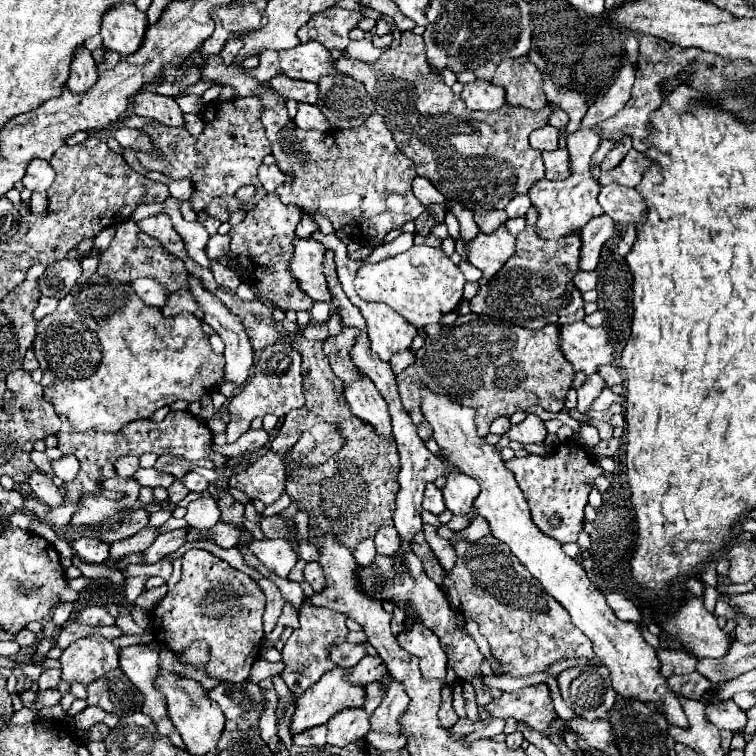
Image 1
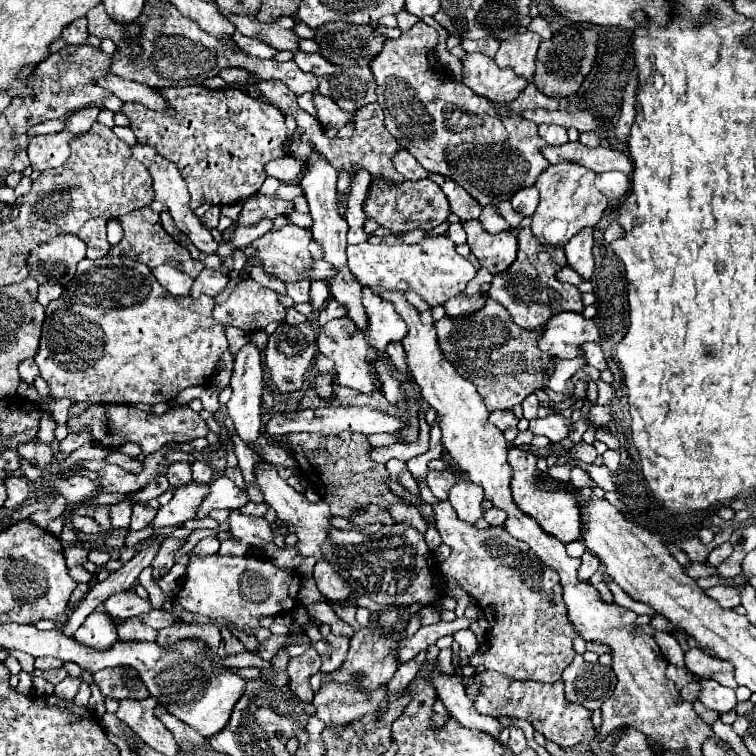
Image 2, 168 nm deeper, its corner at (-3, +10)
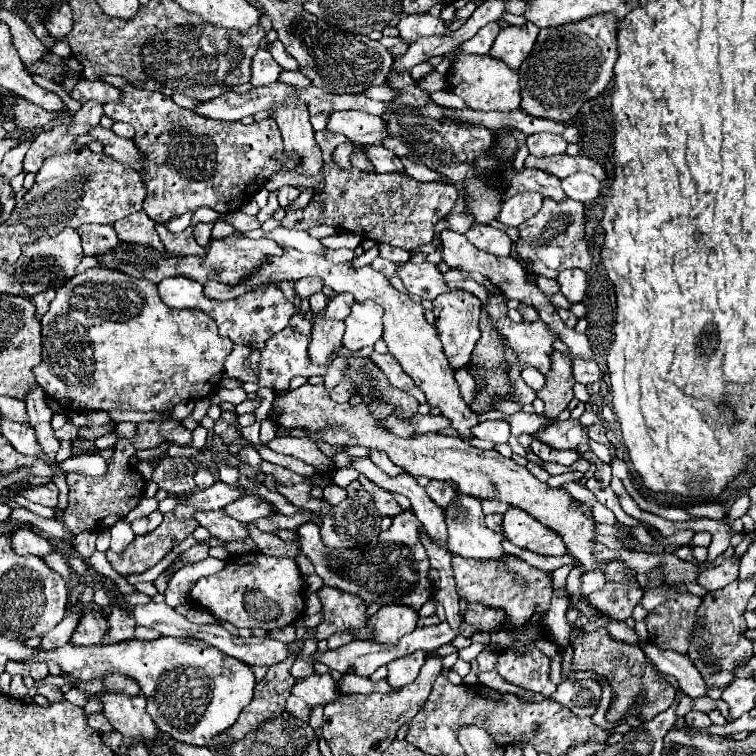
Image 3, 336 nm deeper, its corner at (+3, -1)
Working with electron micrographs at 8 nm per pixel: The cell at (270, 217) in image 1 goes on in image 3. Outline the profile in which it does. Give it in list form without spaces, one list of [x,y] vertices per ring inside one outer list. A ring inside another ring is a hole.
[[[317,277],[302,278],[295,284],[295,290],[297,294],[301,296],[301,299],[309,298],[323,288],[321,279]]]

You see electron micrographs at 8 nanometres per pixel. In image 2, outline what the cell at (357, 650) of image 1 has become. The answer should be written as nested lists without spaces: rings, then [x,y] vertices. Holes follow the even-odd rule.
[[[329,633],[321,641],[313,641],[311,647],[321,655],[323,673],[331,673],[331,671],[339,669],[341,663],[345,661],[347,649],[349,649],[349,637]]]

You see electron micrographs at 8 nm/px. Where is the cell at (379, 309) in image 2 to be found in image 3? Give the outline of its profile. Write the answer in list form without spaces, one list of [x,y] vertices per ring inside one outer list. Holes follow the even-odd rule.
[[[373,300],[355,302],[351,306],[351,314],[345,318],[345,326],[347,326],[347,330],[345,330],[345,336],[343,336],[343,348],[361,350],[365,346],[375,346],[375,342],[383,334],[383,308],[379,304],[375,304]]]

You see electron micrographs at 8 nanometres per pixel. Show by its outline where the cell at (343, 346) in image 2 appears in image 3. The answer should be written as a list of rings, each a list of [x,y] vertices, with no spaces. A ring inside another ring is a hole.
[[[315,316],[309,356],[315,364],[325,364],[327,358],[341,348],[341,338],[345,332],[345,324],[341,320],[327,320],[325,316]]]

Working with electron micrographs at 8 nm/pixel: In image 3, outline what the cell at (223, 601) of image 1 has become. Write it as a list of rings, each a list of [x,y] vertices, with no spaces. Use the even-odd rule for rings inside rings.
[[[251,552],[235,556],[219,574],[201,578],[191,590],[191,598],[215,618],[231,622],[237,628],[275,630],[293,624],[303,614],[305,586],[295,558],[273,558]]]

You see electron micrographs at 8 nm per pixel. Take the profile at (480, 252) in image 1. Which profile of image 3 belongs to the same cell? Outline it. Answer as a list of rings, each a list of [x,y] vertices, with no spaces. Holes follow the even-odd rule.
[[[443,230],[441,232],[441,242],[443,242],[443,262],[449,266],[449,268],[457,268],[457,270],[465,270],[465,272],[481,272],[485,278],[489,278],[507,298],[513,298],[513,300],[519,300],[523,304],[529,304],[533,306],[537,312],[539,312],[539,318],[547,324],[547,328],[559,338],[563,340],[563,344],[569,348],[569,352],[573,356],[579,356],[583,360],[593,360],[593,348],[591,348],[591,342],[585,334],[579,334],[575,330],[569,330],[563,320],[557,316],[555,308],[551,306],[549,298],[537,288],[533,286],[533,282],[529,282],[527,274],[525,274],[525,268],[521,266],[521,262],[517,262],[513,256],[507,256],[507,258],[501,258],[501,256],[493,256],[489,252],[483,252],[483,250],[477,250],[473,244],[469,244],[467,236],[465,234],[457,234],[457,232],[451,232],[451,230]]]

